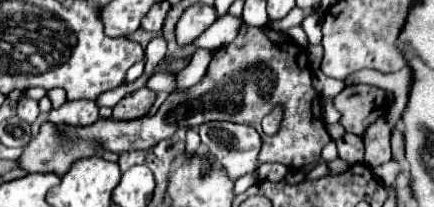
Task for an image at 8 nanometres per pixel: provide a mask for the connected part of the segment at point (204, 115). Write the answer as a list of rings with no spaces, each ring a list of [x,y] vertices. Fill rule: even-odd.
[[[242,24],[236,40],[214,52],[214,60],[210,62],[210,68],[206,76],[200,80],[200,84],[170,94],[162,104],[162,108],[158,110],[158,114],[130,122],[100,118],[98,122],[84,128],[70,126],[70,130],[64,132],[74,132],[74,140],[78,140],[74,148],[58,148],[58,140],[54,140],[58,128],[46,122],[42,124],[40,134],[34,136],[20,154],[18,166],[26,172],[54,172],[58,176],[64,176],[74,160],[94,156],[94,152],[98,152],[98,146],[90,144],[90,140],[100,138],[104,150],[122,154],[122,152],[152,148],[154,144],[158,144],[158,140],[170,138],[182,126],[200,126],[212,120],[226,120],[226,122],[254,126],[264,142],[258,156],[258,162],[262,164],[280,162],[288,168],[304,168],[308,164],[316,164],[320,160],[324,144],[330,140],[322,118],[322,100],[312,86],[308,52],[304,48],[294,46],[294,42],[290,42],[286,34],[278,36],[268,26],[264,34],[264,26],[256,28]],[[278,104],[290,108],[290,120],[284,120],[286,124],[282,122],[278,136],[266,136],[260,128],[260,122]]]

